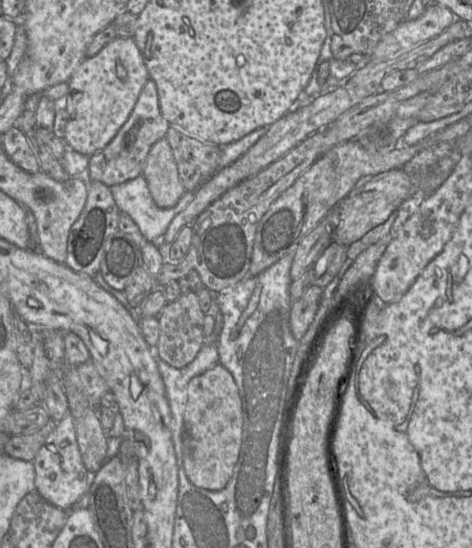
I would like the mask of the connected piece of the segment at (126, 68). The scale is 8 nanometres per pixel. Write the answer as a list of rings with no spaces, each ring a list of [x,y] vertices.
[[[117,36],[96,55],[84,58],[68,81],[69,90],[66,95],[68,122],[64,136],[67,146],[89,157],[102,150],[127,121],[148,79],[148,70],[133,37]]]

